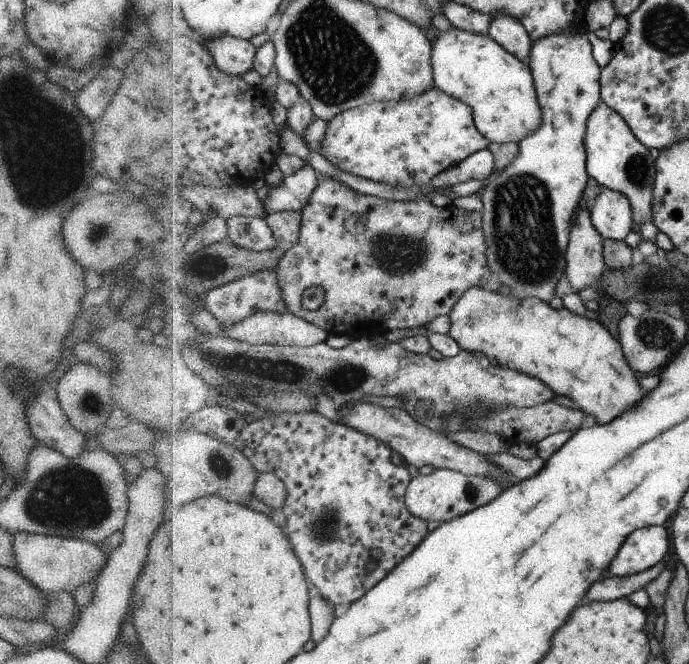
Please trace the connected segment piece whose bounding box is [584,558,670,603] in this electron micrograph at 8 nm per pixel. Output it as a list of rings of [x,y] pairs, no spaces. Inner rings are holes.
[[[666,558],[666,560],[661,561],[654,568],[633,576],[623,578],[606,576],[604,580],[598,580],[596,584],[592,584],[592,588],[586,592],[584,600],[590,603],[591,601],[612,601],[625,597],[628,598],[634,591],[642,589],[644,585],[656,578],[662,570],[669,568],[669,565],[669,558]]]

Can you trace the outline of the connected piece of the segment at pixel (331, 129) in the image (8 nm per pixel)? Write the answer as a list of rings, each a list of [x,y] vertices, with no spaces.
[[[437,87],[400,101],[375,101],[364,107],[347,109],[326,122],[328,129],[321,143],[322,156],[341,171],[399,189],[428,186],[437,175],[489,146],[487,138],[476,129],[471,106]]]

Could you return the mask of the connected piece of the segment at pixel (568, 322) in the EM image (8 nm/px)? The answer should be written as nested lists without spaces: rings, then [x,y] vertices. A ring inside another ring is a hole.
[[[489,283],[488,286],[484,287],[475,287],[462,297],[462,299],[455,305],[453,310],[449,313],[450,317],[450,333],[449,336],[463,349],[466,351],[475,351],[478,353],[483,353],[488,359],[495,358],[498,360],[500,367],[509,367],[510,369],[515,369],[520,373],[529,375],[533,378],[538,378],[541,380],[543,384],[550,386],[552,391],[555,392],[556,395],[564,396],[570,398],[576,403],[579,410],[588,416],[593,416],[596,418],[596,423],[600,424],[608,424],[608,422],[612,422],[614,418],[618,418],[624,410],[628,410],[628,408],[632,408],[632,406],[636,406],[642,398],[646,398],[646,392],[640,388],[639,384],[639,375],[632,370],[630,364],[624,357],[622,345],[618,340],[612,338],[610,332],[608,332],[607,328],[603,326],[602,323],[598,322],[598,320],[590,320],[588,318],[584,318],[582,316],[576,315],[575,313],[570,312],[566,308],[557,310],[550,306],[548,303],[541,302],[540,300],[534,298],[523,299],[522,301],[518,301],[517,299],[512,299],[510,296],[502,296],[500,294],[496,294],[493,292],[495,289],[495,285]]]

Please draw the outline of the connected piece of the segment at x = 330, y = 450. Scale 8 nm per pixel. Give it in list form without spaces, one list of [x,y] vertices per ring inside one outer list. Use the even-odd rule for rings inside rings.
[[[287,413],[272,415],[258,421],[250,421],[247,428],[241,433],[236,445],[243,450],[246,456],[250,457],[255,470],[262,474],[264,472],[274,472],[286,484],[289,491],[289,500],[284,509],[287,517],[288,531],[290,540],[294,546],[297,556],[306,568],[307,576],[310,581],[318,588],[319,592],[333,605],[354,604],[362,596],[366,596],[378,584],[387,580],[393,571],[400,564],[403,564],[410,557],[416,548],[426,539],[426,521],[419,520],[410,512],[406,505],[408,488],[413,482],[412,474],[406,466],[396,466],[392,462],[393,448],[365,434],[363,431],[348,427],[342,424],[335,424],[321,413]]]

